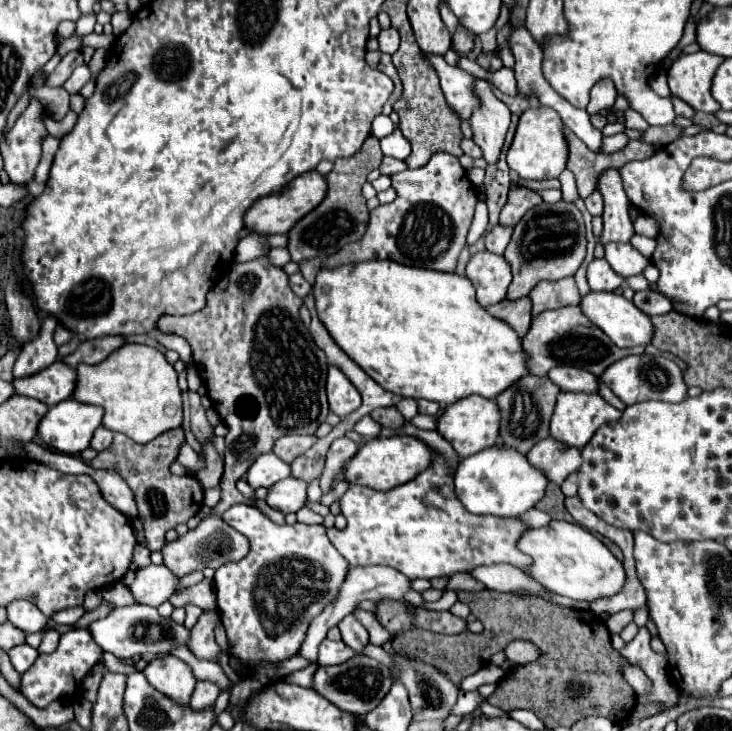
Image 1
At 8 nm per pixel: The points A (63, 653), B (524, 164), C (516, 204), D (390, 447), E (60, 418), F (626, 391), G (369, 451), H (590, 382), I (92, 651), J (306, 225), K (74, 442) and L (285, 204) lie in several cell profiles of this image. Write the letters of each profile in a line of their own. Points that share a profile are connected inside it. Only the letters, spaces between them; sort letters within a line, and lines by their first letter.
A I
B
C
D G
E K
F
H
J
L

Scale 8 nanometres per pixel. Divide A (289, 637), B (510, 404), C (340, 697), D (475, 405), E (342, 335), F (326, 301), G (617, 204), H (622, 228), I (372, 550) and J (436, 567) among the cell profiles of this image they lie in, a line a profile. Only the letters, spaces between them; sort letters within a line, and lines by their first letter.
A
B
C
D
E F
G H
I J

